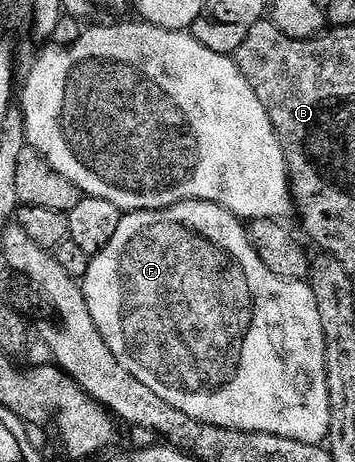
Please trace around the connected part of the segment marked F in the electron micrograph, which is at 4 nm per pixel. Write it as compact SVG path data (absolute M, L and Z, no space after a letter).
M182 202L161 210L137 210L124 213L119 221L113 240L105 249L91 258L90 266L81 279L83 294L89 304L90 315L97 324L103 339L120 360L126 357L127 338L139 357L139 362L152 374L158 392L163 397L170 395L169 388L189 388L189 397L181 394L170 395L173 408L181 408L185 416L193 416L230 430L244 430L250 434L272 434L289 440L297 440L314 446L326 443L330 430L330 394L326 370L326 336L322 327L321 312L318 311L312 287L306 281L291 281L275 275L258 254L252 235L244 219L218 206L216 202Z

